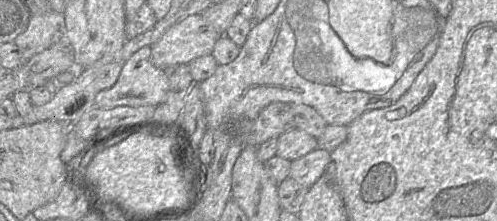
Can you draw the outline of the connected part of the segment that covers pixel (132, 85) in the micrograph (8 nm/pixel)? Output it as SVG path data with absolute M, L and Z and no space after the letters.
M142 47L135 52L123 65L115 84L102 90L95 96L94 105L100 109L112 109L117 106L157 106L167 95L168 82L164 69L155 66L151 61L151 47Z

